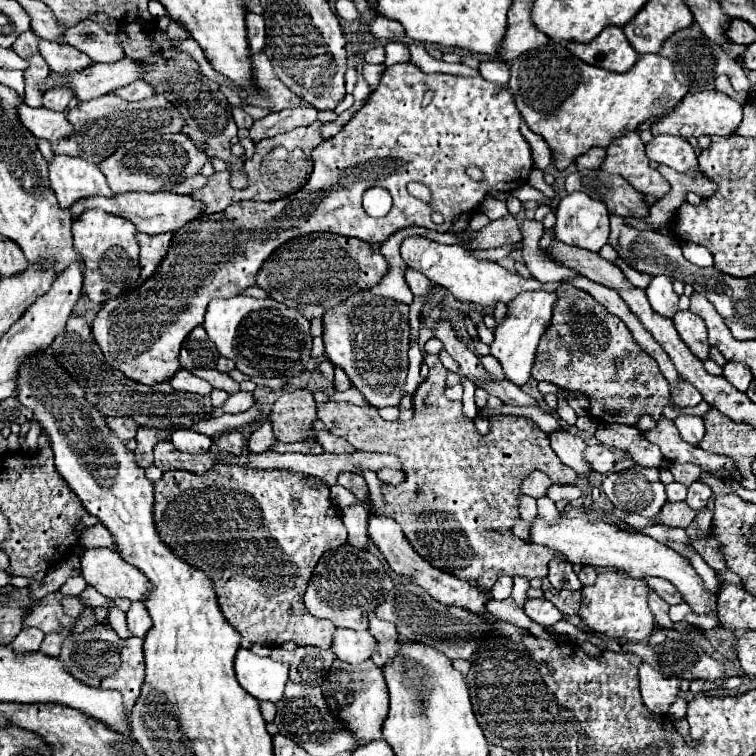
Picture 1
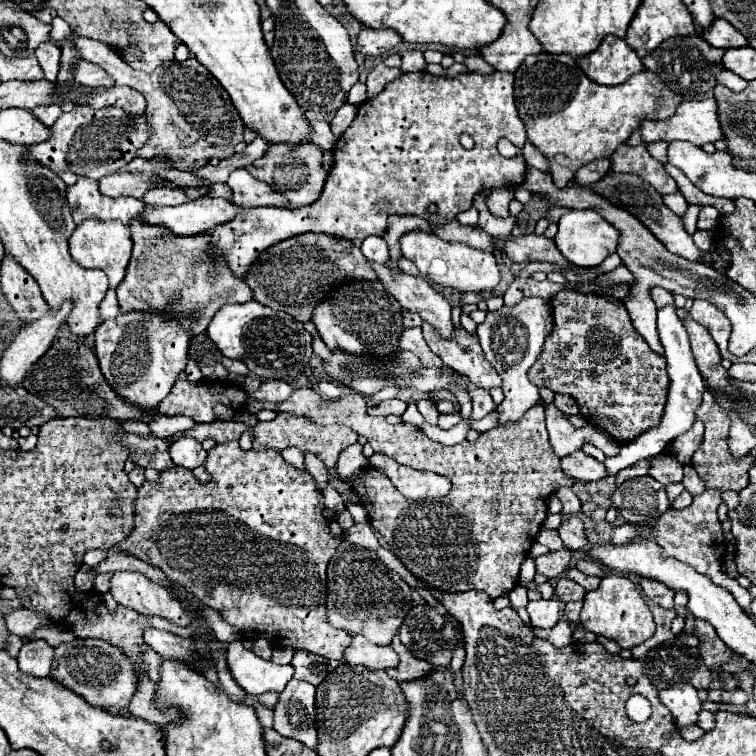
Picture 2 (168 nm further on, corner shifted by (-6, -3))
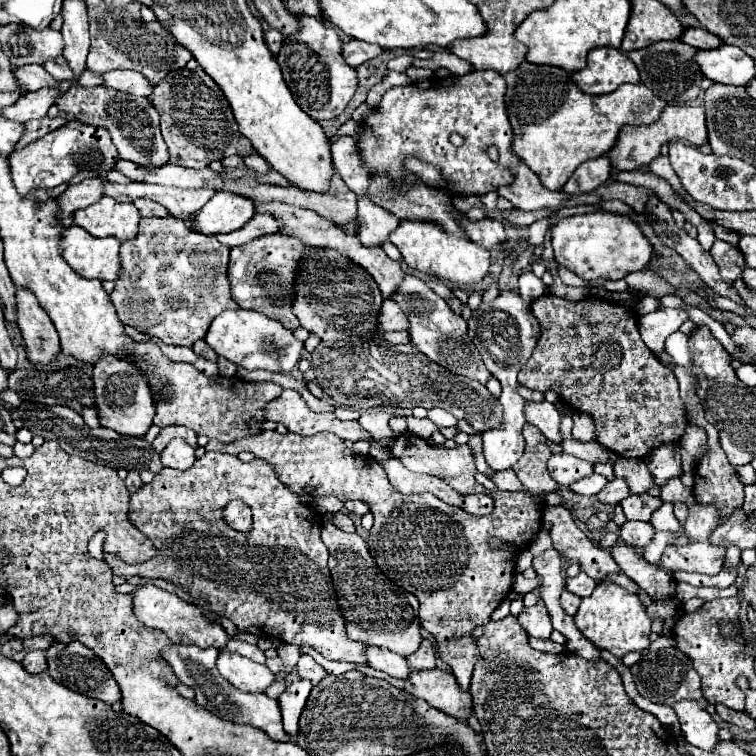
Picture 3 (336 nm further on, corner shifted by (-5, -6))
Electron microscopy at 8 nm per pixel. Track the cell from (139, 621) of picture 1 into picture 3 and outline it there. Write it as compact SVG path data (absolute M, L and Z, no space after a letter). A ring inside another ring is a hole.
M170 645L162 653L162 657L170 663L170 667L174 669L174 673L182 683L196 689L196 703L208 709L210 713L234 723L258 727L274 741L290 741L290 735L282 729L278 701L270 699L266 693L244 693L240 689L234 689L230 683L226 683L226 679L222 679L216 669L216 649L212 647L200 649L194 645Z

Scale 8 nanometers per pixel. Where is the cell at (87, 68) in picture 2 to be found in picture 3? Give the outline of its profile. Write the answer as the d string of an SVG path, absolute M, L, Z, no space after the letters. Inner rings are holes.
M110 71L110 73L104 73L102 77L104 77L104 87L112 87L132 95L148 97L154 89L154 85L138 71Z

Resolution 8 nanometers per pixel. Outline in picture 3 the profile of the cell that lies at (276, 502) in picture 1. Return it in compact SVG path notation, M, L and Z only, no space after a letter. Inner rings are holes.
M206 453L202 459L198 459L190 469L186 471L174 471L174 469L162 469L162 473L154 475L152 483L144 485L140 491L136 491L132 497L130 497L130 507L128 507L128 519L130 523L142 531L156 547L156 557L150 559L150 561L144 561L144 563L138 563L138 565L126 565L122 559L118 559L116 555L112 553L104 553L104 561L112 567L114 575L124 575L124 577L130 577L130 575L140 575L140 577L148 577L148 579L166 579L166 581L172 581L174 585L178 585L182 591L190 593L192 597L208 597L208 603L212 607L214 613L222 615L224 611L224 617L228 617L230 621L236 623L236 627L240 631L246 631L246 633L252 633L256 637L276 637L278 641L282 643L290 643L290 645L312 645L322 657L330 659L330 661L348 661L348 663L362 663L366 665L366 645L360 643L360 641L352 641L348 635L346 635L346 621L344 617L340 615L340 607L338 607L338 601L336 601L336 591L334 591L334 585L332 585L332 577L330 577L330 571L326 567L326 561L328 561L328 549L326 545L322 543L320 539L320 517L318 513L312 509L312 507L306 507L306 505L300 505L296 501L296 495L278 481L276 473L272 471L270 463L266 463L264 459L254 459L252 463L242 463L238 457L234 455L226 455L226 453ZM230 499L242 499L250 505L252 509L252 515L254 515L254 525L252 525L252 531L250 533L240 533L240 531L234 531L230 527L226 527L226 521L222 519L222 511L226 507L226 503Z

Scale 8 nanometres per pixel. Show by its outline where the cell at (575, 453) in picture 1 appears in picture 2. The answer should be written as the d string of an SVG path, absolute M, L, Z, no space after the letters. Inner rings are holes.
M555 404L545 406L545 418L547 418L551 446L559 458L565 458L581 450L585 442L593 442L593 445L604 452L606 457L615 456L620 452L621 444L601 428L595 428L593 424L587 424L583 428L573 428L569 420L555 408Z

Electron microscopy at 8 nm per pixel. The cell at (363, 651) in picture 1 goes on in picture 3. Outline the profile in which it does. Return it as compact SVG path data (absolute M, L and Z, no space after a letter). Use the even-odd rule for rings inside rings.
M368 647L366 657L368 657L368 665L372 669L384 671L396 679L408 679L410 677L410 667L406 665L406 659L402 655L396 655L392 651L382 649L382 647Z

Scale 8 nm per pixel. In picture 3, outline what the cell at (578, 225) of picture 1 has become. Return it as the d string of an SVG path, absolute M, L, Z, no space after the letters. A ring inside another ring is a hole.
M594 211L594 213L582 213L582 215L570 215L560 219L552 231L550 231L552 247L554 247L554 259L558 265L570 269L578 277L586 281L594 279L610 279L610 281L620 281L632 271L642 271L652 259L652 243L646 239L642 229L628 217L628 215L618 215L618 213L608 213L608 211Z

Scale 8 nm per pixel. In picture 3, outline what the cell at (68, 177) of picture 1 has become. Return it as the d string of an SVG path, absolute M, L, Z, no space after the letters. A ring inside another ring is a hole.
M102 197L98 203L78 209L74 225L86 229L94 237L116 237L128 241L138 235L140 217L142 215L132 203L118 203L116 199Z

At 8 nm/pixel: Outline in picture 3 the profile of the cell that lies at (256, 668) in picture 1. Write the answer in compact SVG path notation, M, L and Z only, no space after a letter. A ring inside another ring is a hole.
M220 651L216 665L222 677L240 691L264 691L274 681L274 673L270 673L266 665L254 663L238 653Z

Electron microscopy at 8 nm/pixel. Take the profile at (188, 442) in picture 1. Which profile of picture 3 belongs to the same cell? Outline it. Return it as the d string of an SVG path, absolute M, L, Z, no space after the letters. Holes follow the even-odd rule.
M172 439L170 445L162 451L162 465L178 471L186 471L194 465L194 447L190 447L184 439Z

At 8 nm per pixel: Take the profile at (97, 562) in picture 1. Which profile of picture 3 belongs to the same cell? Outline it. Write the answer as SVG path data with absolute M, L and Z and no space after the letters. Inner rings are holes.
M144 585L140 587L134 595L134 609L136 609L136 615L138 619L146 625L146 627L152 627L152 629L160 629L164 631L172 643L182 643L182 645L198 645L200 649L208 649L208 647L216 647L216 649L222 649L226 647L228 643L228 635L226 631L222 629L220 623L216 621L210 621L208 617L202 615L202 609L192 605L192 603L186 603L182 601L180 597L168 593L168 591L162 591L154 585Z

